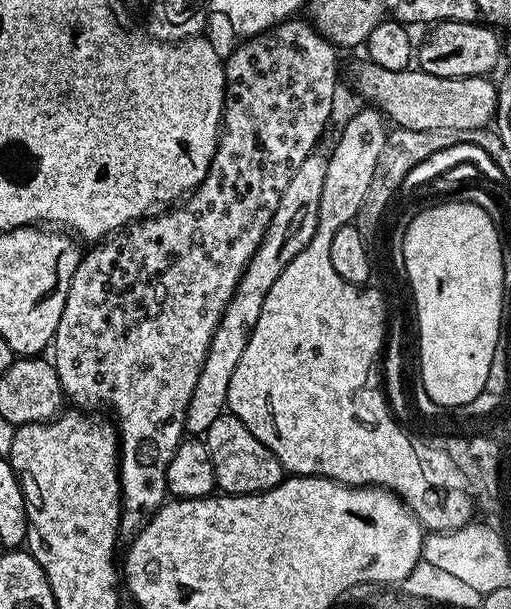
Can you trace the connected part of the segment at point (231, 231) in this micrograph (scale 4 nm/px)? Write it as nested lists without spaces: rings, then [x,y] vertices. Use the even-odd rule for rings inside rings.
[[[304,18],[286,20],[276,25],[270,32],[263,32],[261,36],[253,36],[240,42],[229,56],[227,53],[224,60],[224,119],[220,121],[220,137],[206,178],[179,206],[157,211],[142,220],[135,221],[128,227],[112,233],[111,236],[105,236],[103,240],[93,243],[89,247],[92,249],[89,252],[87,249],[81,255],[78,266],[74,270],[74,278],[70,282],[70,290],[66,294],[66,306],[62,310],[62,318],[58,318],[58,330],[50,345],[50,359],[56,365],[61,393],[67,399],[69,396],[76,403],[73,405],[77,409],[109,408],[116,415],[114,424],[118,429],[120,441],[121,485],[128,486],[131,480],[149,480],[150,491],[161,493],[165,491],[167,466],[181,441],[185,439],[188,403],[202,374],[202,366],[208,357],[214,330],[236,292],[244,268],[262,242],[271,218],[282,199],[282,194],[294,177],[294,170],[298,170],[298,166],[302,166],[302,162],[306,162],[306,158],[317,151],[319,144],[316,143],[319,142],[320,135],[323,134],[324,127],[332,116],[332,107],[336,104],[336,55],[338,55],[336,45],[331,44]]]

